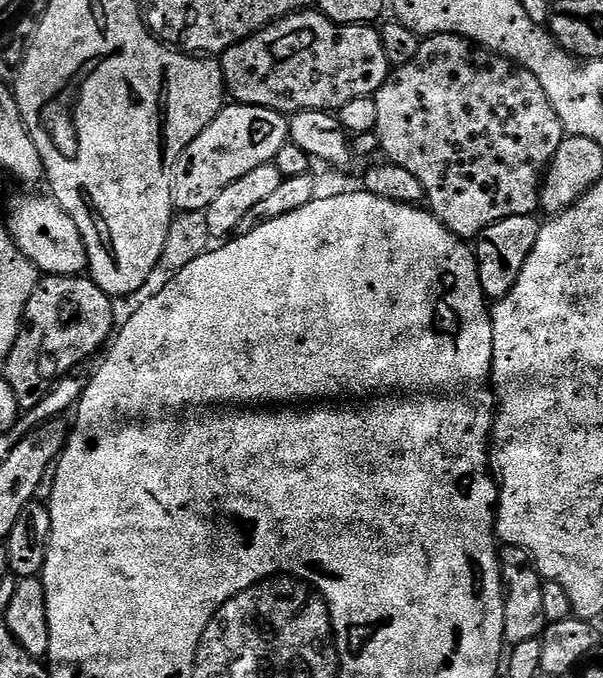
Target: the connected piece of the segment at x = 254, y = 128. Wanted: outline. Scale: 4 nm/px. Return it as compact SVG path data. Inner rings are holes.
M229 103L217 114L182 150L176 165L172 167L170 176L170 198L176 212L202 212L230 186L230 182L238 182L242 174L250 174L250 170L258 170L258 166L271 164L276 159L278 150L289 143L289 117L283 112L275 112L253 104Z

